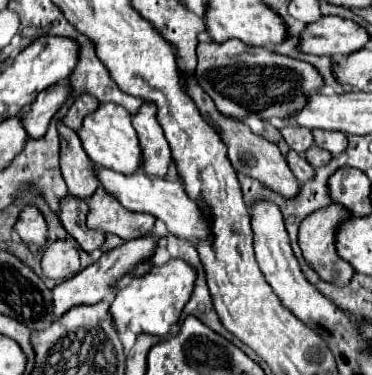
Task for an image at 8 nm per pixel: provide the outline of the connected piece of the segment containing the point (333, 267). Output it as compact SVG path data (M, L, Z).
M331 205L329 209L319 209L319 211L313 211L313 213L309 213L303 221L301 221L301 225L299 225L299 247L301 247L301 251L303 251L303 257L305 257L305 261L315 269L315 273L317 275L321 275L323 277L323 281L327 281L327 283L333 283L333 285L337 285L337 287L341 287L341 285L349 285L349 281L351 281L351 277L353 277L353 267L347 263L347 261L343 261L343 259L339 259L339 255L337 255L337 251L335 251L335 227L343 221L347 217L347 213L345 213L345 209L341 207L341 205Z

